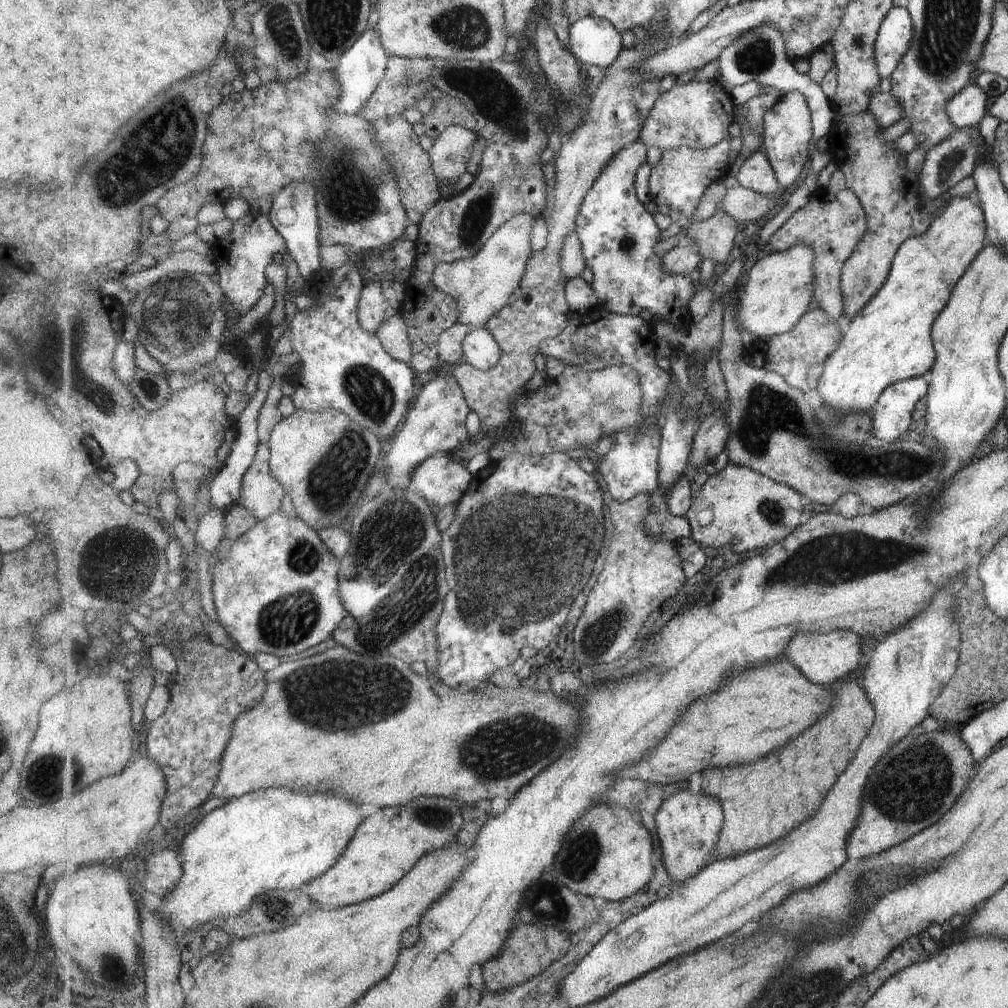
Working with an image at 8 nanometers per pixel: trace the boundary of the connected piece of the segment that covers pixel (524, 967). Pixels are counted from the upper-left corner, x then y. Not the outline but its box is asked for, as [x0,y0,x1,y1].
[483,924,571,992]

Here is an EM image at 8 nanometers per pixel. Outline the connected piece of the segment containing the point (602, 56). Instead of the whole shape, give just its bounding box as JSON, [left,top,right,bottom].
[569,17,622,68]

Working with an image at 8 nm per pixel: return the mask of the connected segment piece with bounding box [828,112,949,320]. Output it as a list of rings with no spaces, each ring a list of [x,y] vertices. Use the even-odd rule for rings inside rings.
[[[867,112],[851,115],[847,120],[837,118],[828,134],[829,150],[867,217],[867,231],[856,244],[853,256],[845,263],[841,277],[844,310],[851,320],[883,286],[900,244],[909,237],[925,232],[929,223],[949,201],[947,194],[943,194],[946,200],[941,201],[932,213],[919,212],[930,201],[925,200],[918,189],[918,175],[907,172],[903,158],[893,152],[889,143],[881,142],[879,134],[882,130]]]

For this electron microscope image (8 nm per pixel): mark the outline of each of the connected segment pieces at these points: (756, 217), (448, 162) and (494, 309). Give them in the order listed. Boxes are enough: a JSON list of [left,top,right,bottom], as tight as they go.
[[717,186,777,224],[429,125,479,193],[433,211,535,330]]

